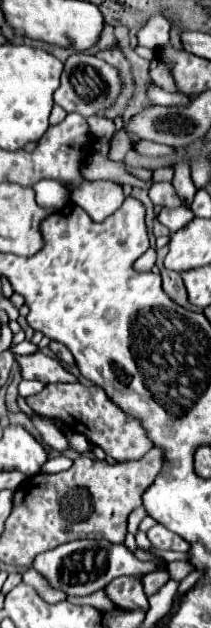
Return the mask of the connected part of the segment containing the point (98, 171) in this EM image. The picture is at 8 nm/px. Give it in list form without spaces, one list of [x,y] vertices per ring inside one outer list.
[[[94,153],[86,159],[86,163],[82,167],[82,175],[86,179],[92,179],[92,181],[94,179],[112,179],[116,183],[128,184],[146,190],[149,190],[153,185],[152,178],[148,181],[140,180],[126,171],[122,161],[112,161],[106,155],[100,155],[100,153]]]

